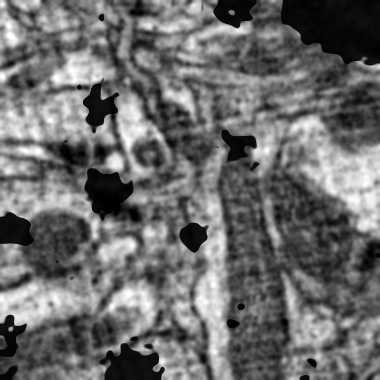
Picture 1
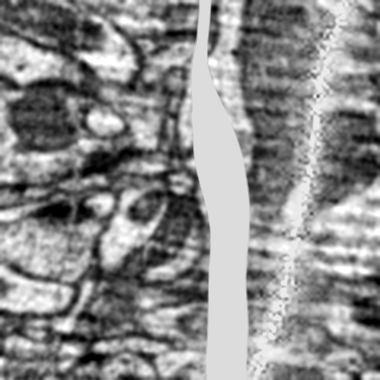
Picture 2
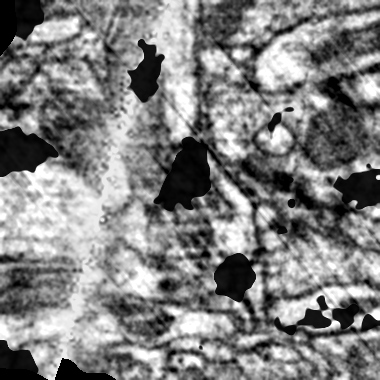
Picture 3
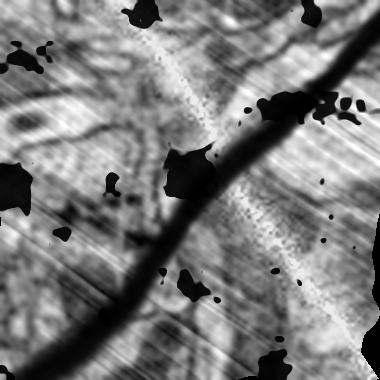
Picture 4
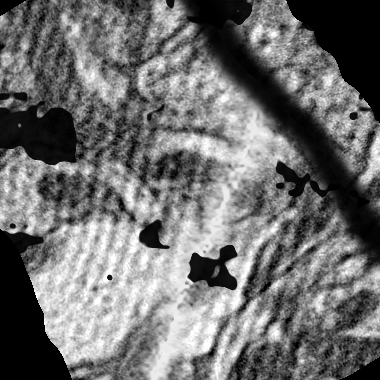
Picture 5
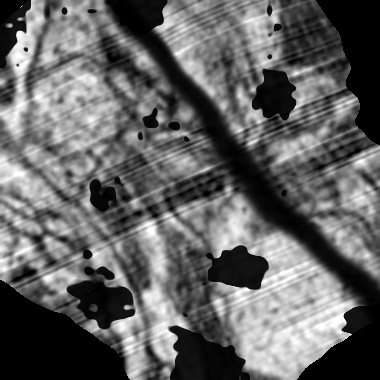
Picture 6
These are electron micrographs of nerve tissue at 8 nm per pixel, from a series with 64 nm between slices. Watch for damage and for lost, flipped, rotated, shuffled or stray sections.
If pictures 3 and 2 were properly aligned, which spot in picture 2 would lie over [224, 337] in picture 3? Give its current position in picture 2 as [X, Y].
[104, 329]

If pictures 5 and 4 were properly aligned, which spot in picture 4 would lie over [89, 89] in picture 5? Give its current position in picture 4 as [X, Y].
[231, 323]

